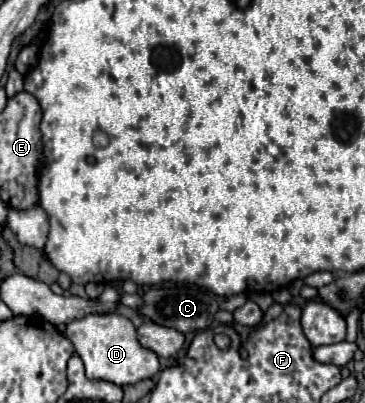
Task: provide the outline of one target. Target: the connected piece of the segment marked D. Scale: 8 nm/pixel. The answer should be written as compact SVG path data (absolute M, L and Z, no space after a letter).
M86 314L84 318L76 318L66 324L64 336L72 342L76 354L82 358L86 366L86 378L90 380L108 380L116 386L126 386L144 378L152 378L160 370L158 356L138 344L134 324L120 314Z

